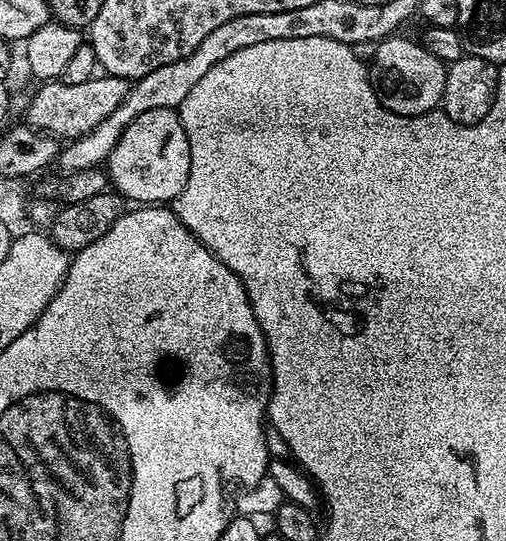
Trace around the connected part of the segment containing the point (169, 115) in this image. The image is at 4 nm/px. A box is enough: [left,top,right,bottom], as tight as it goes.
[104,108,190,204]

